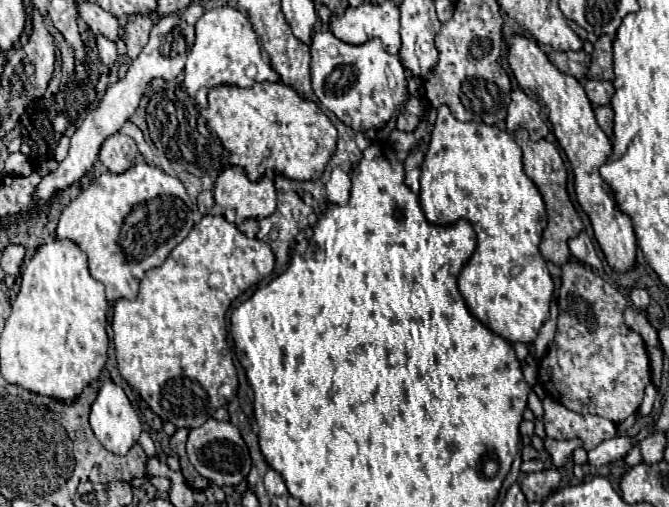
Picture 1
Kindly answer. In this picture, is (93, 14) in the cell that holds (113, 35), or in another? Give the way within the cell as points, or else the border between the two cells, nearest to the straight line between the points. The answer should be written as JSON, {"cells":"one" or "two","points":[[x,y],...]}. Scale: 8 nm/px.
{"cells":"one","points":[[97,22]]}

